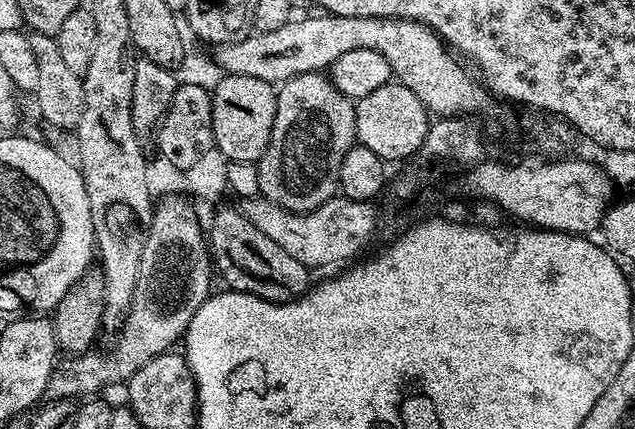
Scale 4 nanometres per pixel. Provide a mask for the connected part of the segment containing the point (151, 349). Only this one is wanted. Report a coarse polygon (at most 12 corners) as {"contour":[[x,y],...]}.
{"contour":[[187,197],[155,203],[109,354],[68,356],[56,400],[127,383],[183,339],[214,263]]}

